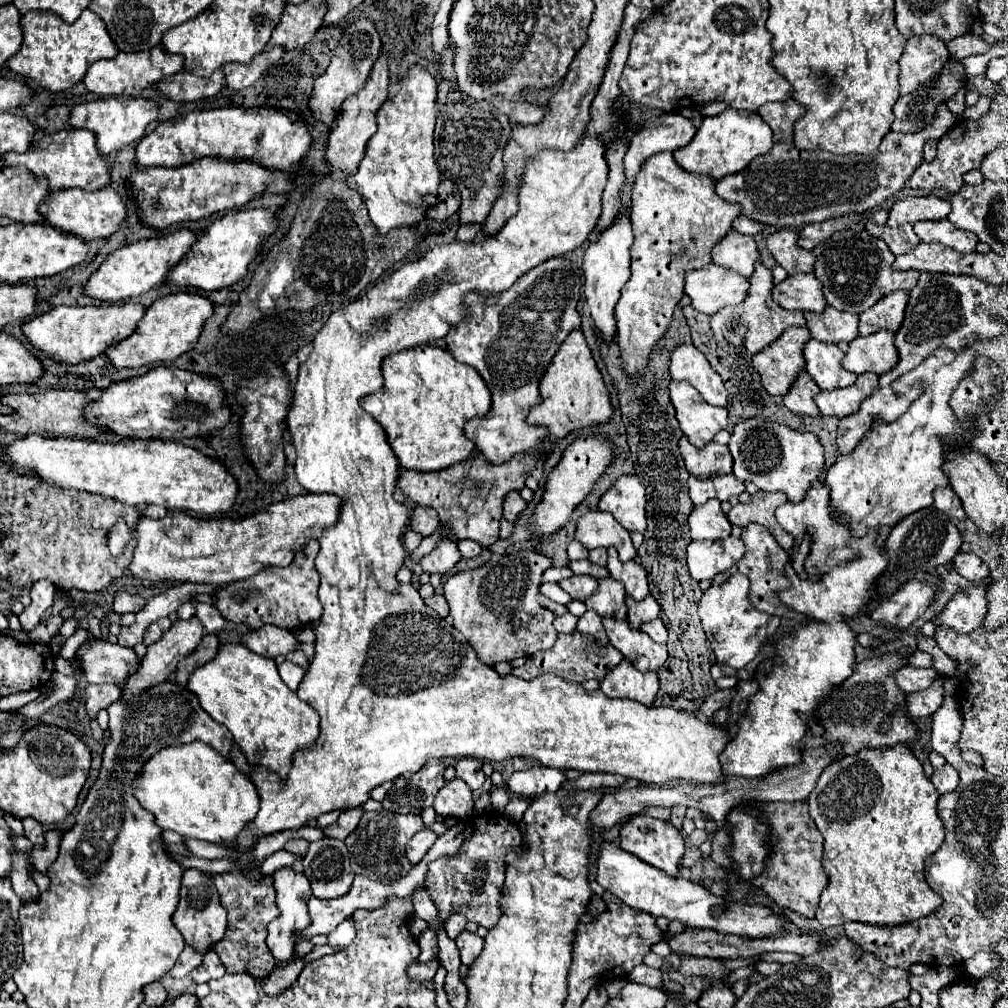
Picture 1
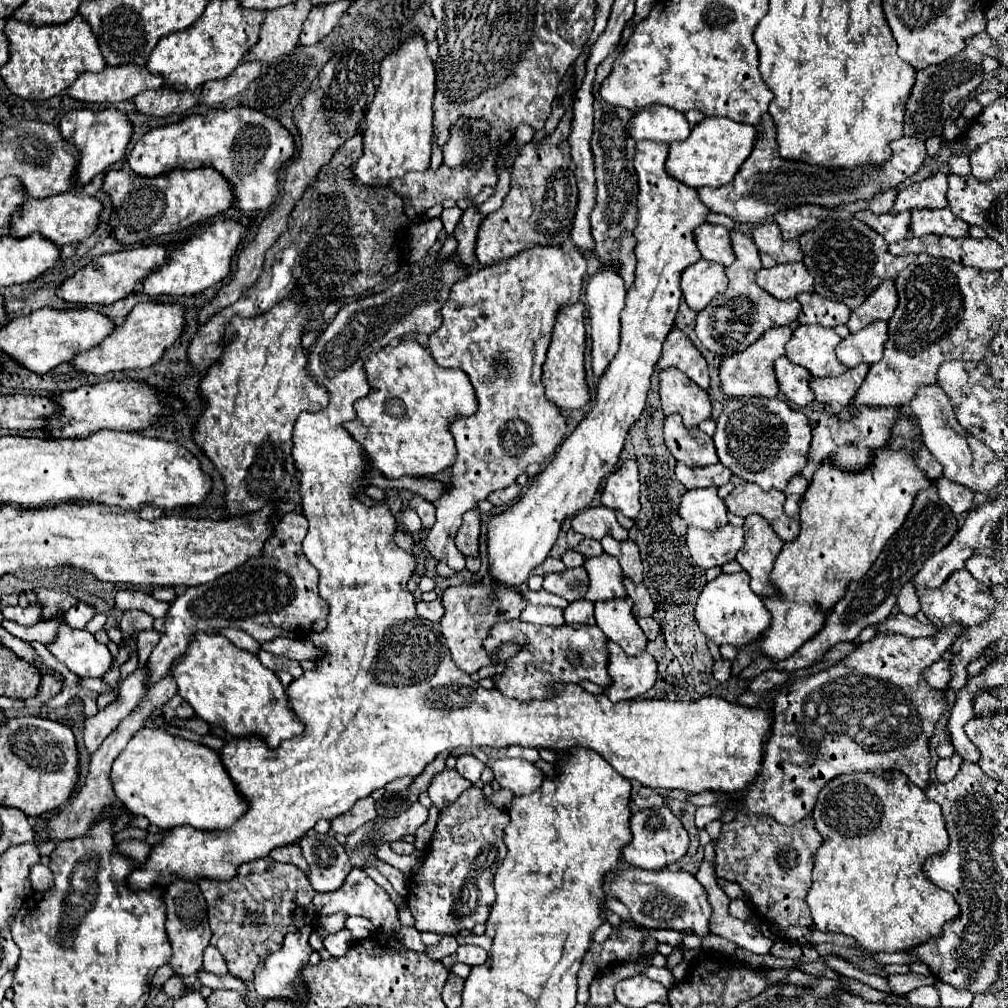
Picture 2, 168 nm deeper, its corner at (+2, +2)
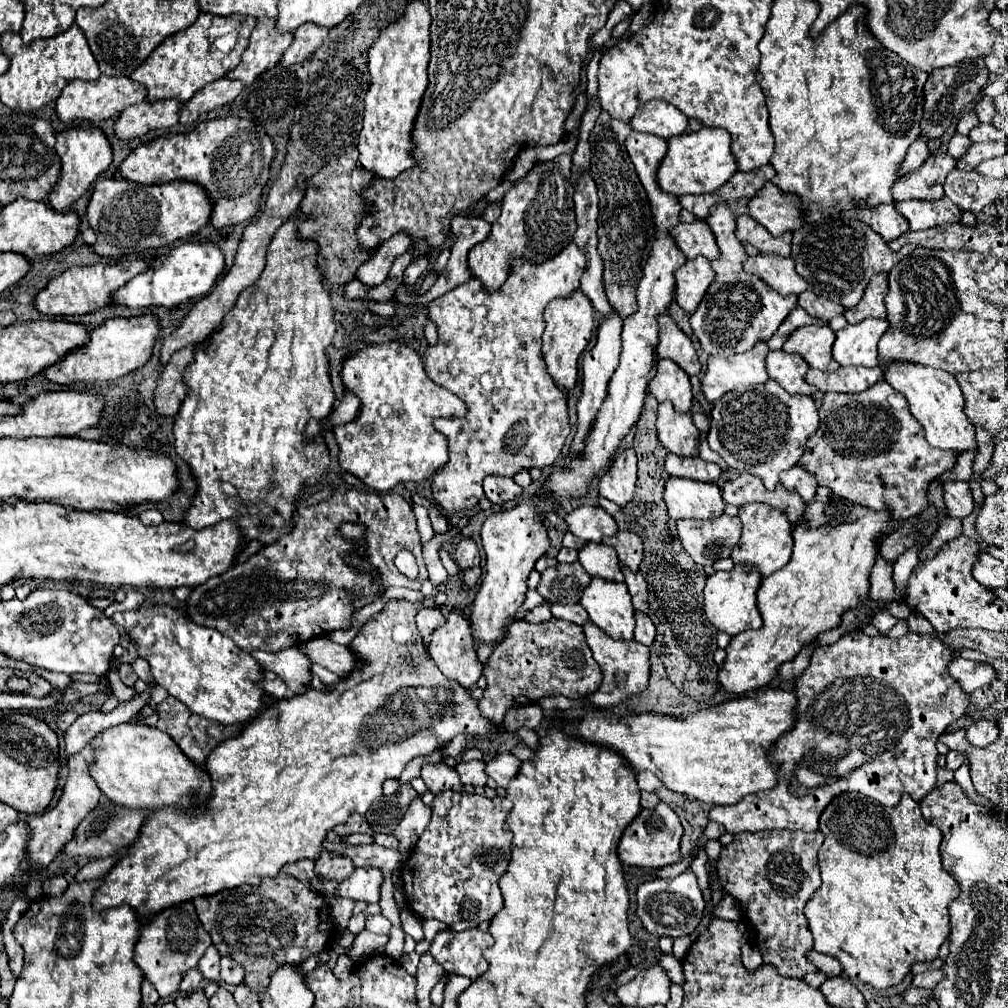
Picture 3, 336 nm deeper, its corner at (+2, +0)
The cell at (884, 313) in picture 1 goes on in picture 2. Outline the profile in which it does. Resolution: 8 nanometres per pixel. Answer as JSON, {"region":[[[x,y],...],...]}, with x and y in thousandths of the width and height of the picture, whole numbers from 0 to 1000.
{"region":[[[882,277],[874,281],[874,285],[870,285],[870,289],[866,289],[866,293],[858,297],[858,301],[854,301],[854,305],[844,309],[840,324],[844,330],[848,330],[850,326],[866,318],[882,318],[888,305],[890,305],[890,289],[888,289],[886,279]]]}

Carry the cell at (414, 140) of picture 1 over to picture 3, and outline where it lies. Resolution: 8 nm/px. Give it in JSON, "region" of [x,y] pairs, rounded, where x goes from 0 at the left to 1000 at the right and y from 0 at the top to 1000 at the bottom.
{"region":[[[408,1],[402,15],[378,31],[374,43],[366,49],[368,82],[362,94],[360,128],[356,132],[356,160],[362,170],[378,178],[392,178],[398,170],[412,164],[410,126],[424,88],[426,64],[426,25],[428,15],[422,3]]]}

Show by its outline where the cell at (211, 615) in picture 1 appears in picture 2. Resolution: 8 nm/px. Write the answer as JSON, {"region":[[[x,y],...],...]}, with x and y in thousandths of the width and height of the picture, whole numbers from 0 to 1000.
{"region":[[[223,624],[219,626],[219,630],[223,630],[229,638],[233,638],[237,644],[243,644],[243,646],[249,646],[249,648],[257,648],[257,638],[247,632],[243,626],[235,626],[235,624]]]}

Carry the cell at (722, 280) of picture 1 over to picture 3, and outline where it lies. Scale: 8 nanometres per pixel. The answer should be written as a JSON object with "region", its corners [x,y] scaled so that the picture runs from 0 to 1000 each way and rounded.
{"region":[[[699,255],[684,257],[678,265],[670,269],[670,277],[672,277],[672,285],[670,285],[672,303],[682,311],[689,311],[705,279],[709,279],[705,259]]]}

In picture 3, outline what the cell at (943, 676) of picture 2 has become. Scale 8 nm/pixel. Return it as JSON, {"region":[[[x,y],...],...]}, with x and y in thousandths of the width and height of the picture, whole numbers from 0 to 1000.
{"region":[[[947,652],[941,662],[939,668],[945,672],[945,676],[957,686],[963,688],[975,680],[981,680],[987,674],[987,664],[981,658],[973,658],[973,656],[961,656],[955,652]]]}

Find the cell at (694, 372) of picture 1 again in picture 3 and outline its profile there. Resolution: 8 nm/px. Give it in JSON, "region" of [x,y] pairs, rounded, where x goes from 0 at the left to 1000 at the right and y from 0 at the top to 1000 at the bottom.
{"region":[[[664,313],[654,314],[652,356],[670,358],[684,374],[695,370],[695,360],[688,346],[686,336],[672,324],[672,320]]]}

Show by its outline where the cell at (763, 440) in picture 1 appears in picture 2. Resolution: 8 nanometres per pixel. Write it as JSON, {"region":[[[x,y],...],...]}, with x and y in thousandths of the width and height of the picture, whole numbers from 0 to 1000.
{"region":[[[741,392],[741,394],[729,394],[725,396],[715,412],[711,414],[711,428],[707,432],[709,447],[713,457],[725,465],[727,471],[735,473],[737,477],[751,479],[755,485],[779,485],[783,475],[793,469],[801,461],[801,447],[805,439],[805,422],[799,410],[787,408],[779,396],[775,394],[755,394],[755,392]]]}

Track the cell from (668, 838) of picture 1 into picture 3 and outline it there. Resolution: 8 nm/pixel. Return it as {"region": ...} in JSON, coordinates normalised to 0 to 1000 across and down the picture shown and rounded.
{"region":[[[654,797],[650,803],[638,803],[622,818],[614,834],[614,852],[620,858],[636,862],[656,862],[660,858],[668,858],[676,852],[676,840],[674,840],[676,830],[678,830],[678,820],[674,816],[674,811],[664,799]]]}

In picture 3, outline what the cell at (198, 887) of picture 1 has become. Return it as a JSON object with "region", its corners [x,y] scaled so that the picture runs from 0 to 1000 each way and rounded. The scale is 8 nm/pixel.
{"region":[[[182,894],[178,898],[162,902],[160,906],[156,906],[156,910],[152,908],[148,914],[144,914],[134,938],[134,955],[142,961],[144,971],[152,975],[158,987],[168,989],[176,983],[176,977],[184,963],[191,961],[197,955],[205,939],[209,939],[209,930],[201,922],[191,894]]]}

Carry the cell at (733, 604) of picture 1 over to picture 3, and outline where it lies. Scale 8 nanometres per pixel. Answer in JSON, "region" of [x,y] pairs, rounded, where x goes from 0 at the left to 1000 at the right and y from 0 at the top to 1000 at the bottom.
{"region":[[[729,561],[725,566],[711,566],[709,570],[701,572],[699,580],[699,610],[701,614],[717,628],[721,630],[731,630],[741,624],[753,624],[757,620],[757,614],[751,604],[751,584],[755,580],[755,572],[747,568],[741,561]]]}

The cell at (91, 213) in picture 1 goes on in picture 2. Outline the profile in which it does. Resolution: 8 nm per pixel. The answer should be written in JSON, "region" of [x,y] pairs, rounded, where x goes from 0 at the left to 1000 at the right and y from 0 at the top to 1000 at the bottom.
{"region":[[[72,189],[61,191],[61,193],[51,193],[49,197],[25,197],[25,201],[19,205],[19,209],[11,213],[11,235],[29,235],[31,231],[39,231],[41,235],[49,237],[57,245],[68,243],[68,241],[78,241],[86,237],[98,221],[98,211],[102,209],[100,199],[94,195],[86,193],[74,193]]]}

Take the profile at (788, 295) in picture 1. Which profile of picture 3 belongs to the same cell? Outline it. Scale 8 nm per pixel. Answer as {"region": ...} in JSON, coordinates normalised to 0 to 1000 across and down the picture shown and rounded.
{"region":[[[751,253],[739,259],[739,269],[751,273],[773,293],[793,293],[803,287],[801,279],[789,269],[787,257],[773,253]]]}

